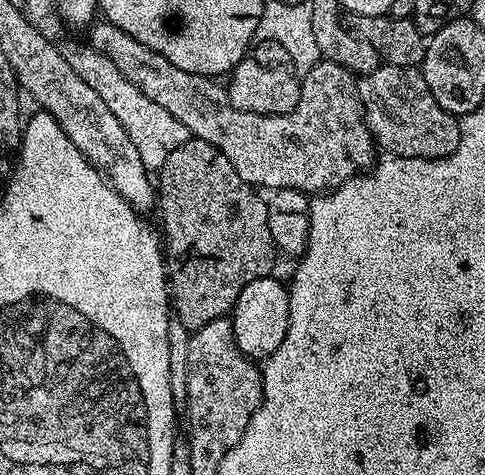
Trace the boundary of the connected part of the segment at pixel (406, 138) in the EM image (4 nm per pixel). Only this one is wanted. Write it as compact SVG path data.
M384 63L374 69L374 73L357 78L356 92L372 141L381 152L401 159L446 159L458 149L462 141L461 120L434 101L434 93L430 93L430 85L426 85L423 70Z

